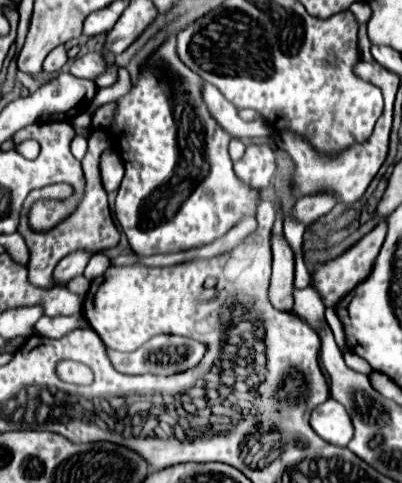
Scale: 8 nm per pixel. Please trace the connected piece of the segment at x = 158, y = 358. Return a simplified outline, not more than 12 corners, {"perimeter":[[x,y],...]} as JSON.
{"perimeter":[[156,335],[132,353],[110,351],[124,375],[176,375],[200,363],[206,347]]}

